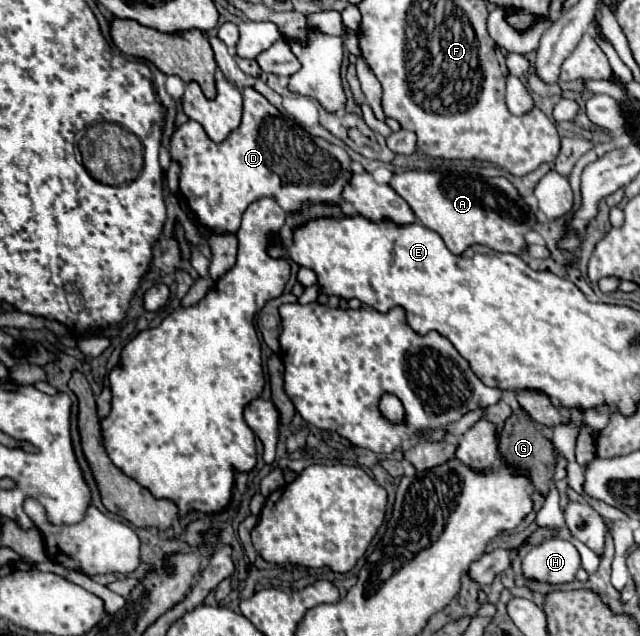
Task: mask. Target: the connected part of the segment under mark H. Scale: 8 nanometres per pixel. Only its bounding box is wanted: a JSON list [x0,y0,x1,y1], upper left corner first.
[521,539,581,585]

